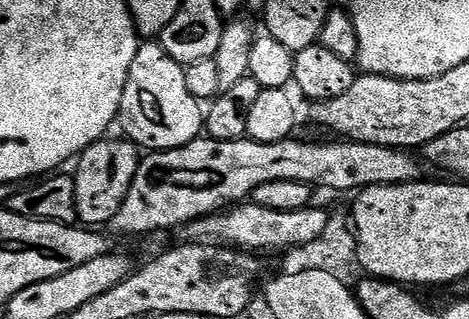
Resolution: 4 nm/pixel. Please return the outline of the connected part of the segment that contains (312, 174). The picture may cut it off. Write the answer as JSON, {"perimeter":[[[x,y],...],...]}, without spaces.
{"perimeter":[[[201,137],[182,145],[180,149],[145,154],[130,185],[130,193],[126,193],[122,209],[118,209],[111,221],[111,230],[116,230],[120,235],[148,235],[151,231],[168,231],[171,227],[180,229],[195,219],[204,219],[207,215],[215,215],[245,202],[254,193],[254,189],[258,189],[258,185],[266,185],[270,181],[298,181],[307,183],[313,189],[325,187],[328,191],[359,193],[366,187],[420,183],[423,180],[425,160],[411,150],[373,143],[336,142],[340,143],[307,143],[299,137],[283,139],[277,143],[259,143],[247,137],[238,141]]]}

